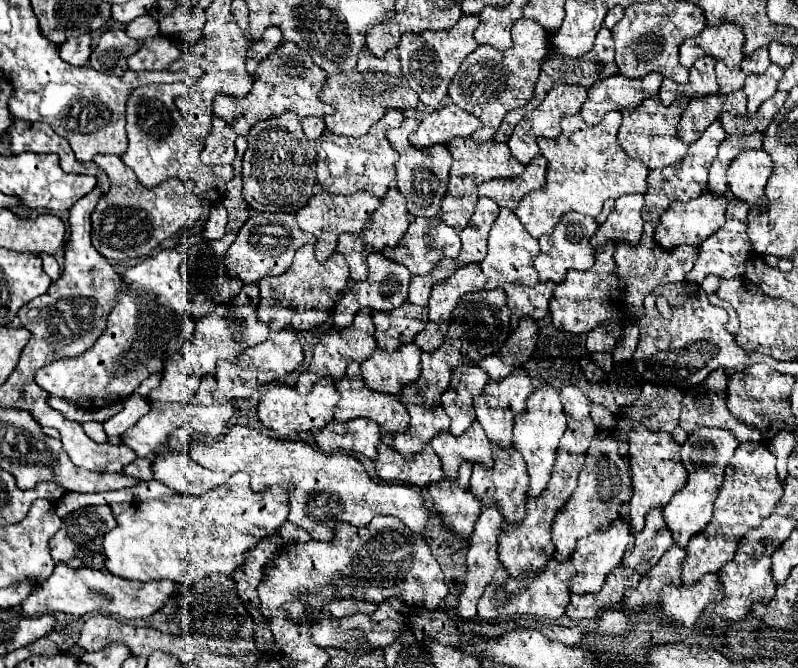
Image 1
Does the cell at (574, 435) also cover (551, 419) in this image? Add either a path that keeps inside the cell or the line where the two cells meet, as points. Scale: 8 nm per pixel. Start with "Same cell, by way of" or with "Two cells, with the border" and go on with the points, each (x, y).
Two cells, with the border (527, 496), (538, 496), (544, 492), (553, 471), (559, 440), (562, 438), (564, 431), (566, 431), (567, 419), (558, 391)

